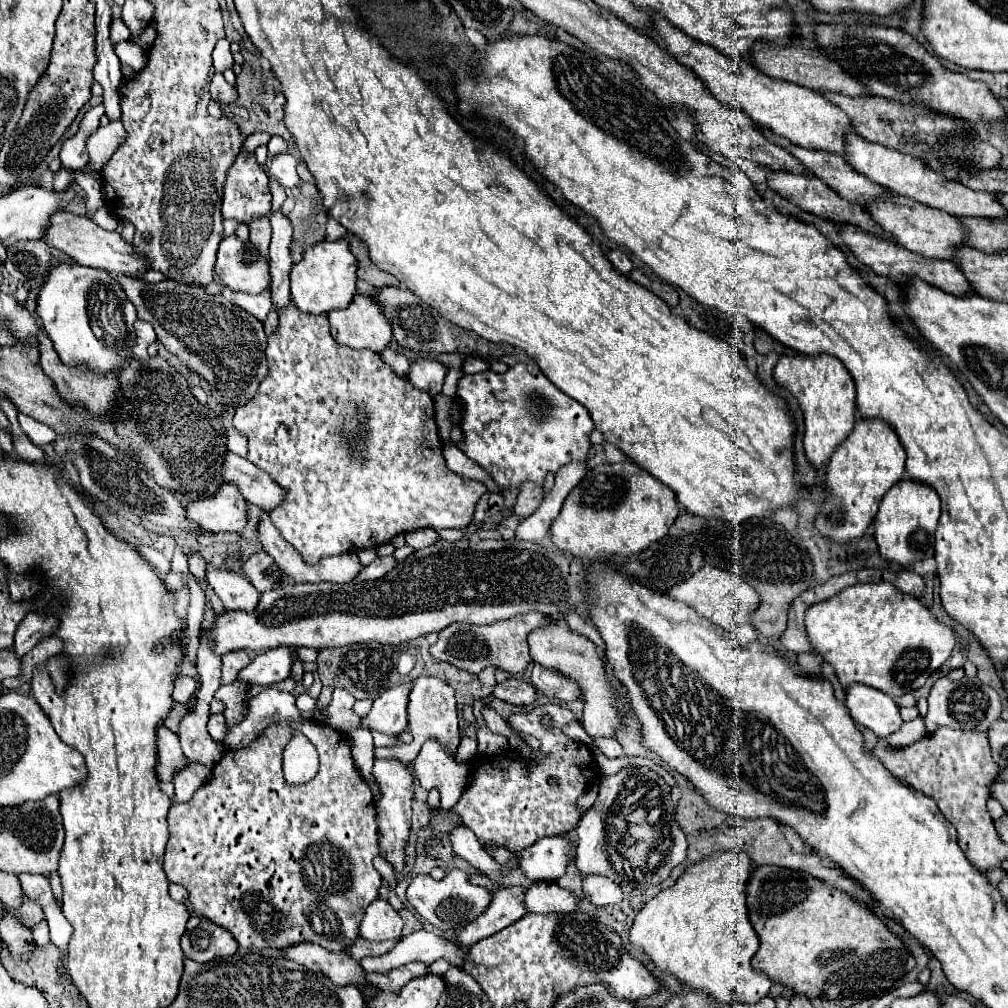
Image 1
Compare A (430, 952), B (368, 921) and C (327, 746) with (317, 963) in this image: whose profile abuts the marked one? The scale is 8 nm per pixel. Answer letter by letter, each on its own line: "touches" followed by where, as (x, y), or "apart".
A: touches (362, 967)
B: apart
C: touches (317, 945)

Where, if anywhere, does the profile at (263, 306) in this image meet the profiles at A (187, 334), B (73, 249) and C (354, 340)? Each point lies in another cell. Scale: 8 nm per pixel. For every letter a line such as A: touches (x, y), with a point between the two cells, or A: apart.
A: touches (245, 310)
B: apart
C: apart

